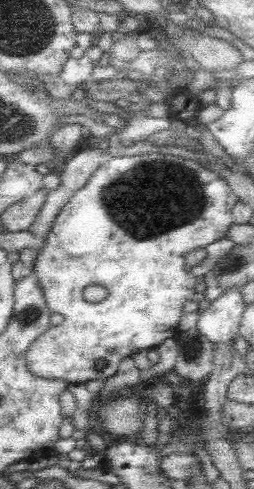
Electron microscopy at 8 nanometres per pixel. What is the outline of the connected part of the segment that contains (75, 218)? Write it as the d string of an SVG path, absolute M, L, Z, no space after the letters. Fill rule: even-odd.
M128 153L119 157L107 157L98 168L93 170L90 178L86 180L86 184L74 193L68 204L60 211L56 222L53 224L51 233L45 238L45 247L42 249L42 252L39 252L38 256L35 256L35 264L29 270L40 277L40 281L42 281L48 309L52 313L58 313L64 317L62 324L57 327L51 327L31 345L31 348L28 348L28 351L25 353L25 363L30 373L44 379L66 381L68 384L84 384L88 380L106 379L118 372L120 361L127 356L130 357L131 352L146 349L152 350L164 340L171 338L175 331L178 330L178 324L183 315L183 305L193 300L195 292L200 289L201 284L199 278L189 274L185 256L194 249L205 248L208 244L226 237L226 230L228 230L230 224L234 223L232 209L238 201L238 197L234 194L232 187L222 177L212 173L212 171L208 171L208 169L205 169L196 161L159 153L136 156ZM91 285L103 286L108 291L108 296L104 300L100 300L100 302L89 302L83 294L85 288ZM101 358L107 359L108 365L99 374L94 371L94 362Z

